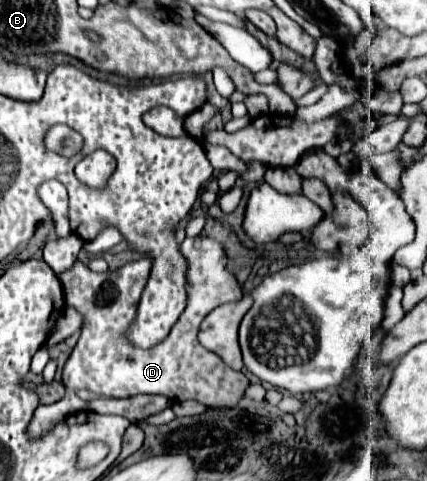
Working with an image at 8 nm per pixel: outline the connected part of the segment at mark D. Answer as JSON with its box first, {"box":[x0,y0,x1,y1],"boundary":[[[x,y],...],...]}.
{"box":[58,237,250,407],"boundary":[[[204,237],[202,247],[196,247],[194,239],[184,239],[180,245],[180,253],[186,255],[188,261],[186,309],[170,329],[172,333],[168,333],[166,341],[150,349],[138,349],[132,345],[132,351],[120,351],[130,321],[134,321],[136,317],[140,293],[148,279],[148,257],[126,263],[120,269],[106,273],[94,273],[76,259],[72,269],[58,275],[66,303],[78,309],[78,313],[84,317],[80,339],[62,371],[62,381],[68,389],[88,389],[96,395],[106,397],[158,393],[170,397],[170,401],[194,399],[206,407],[238,405],[250,381],[242,371],[230,369],[216,353],[202,347],[196,335],[202,319],[218,305],[240,301],[242,289],[236,277],[232,273],[226,273],[226,253],[218,241]]]}

